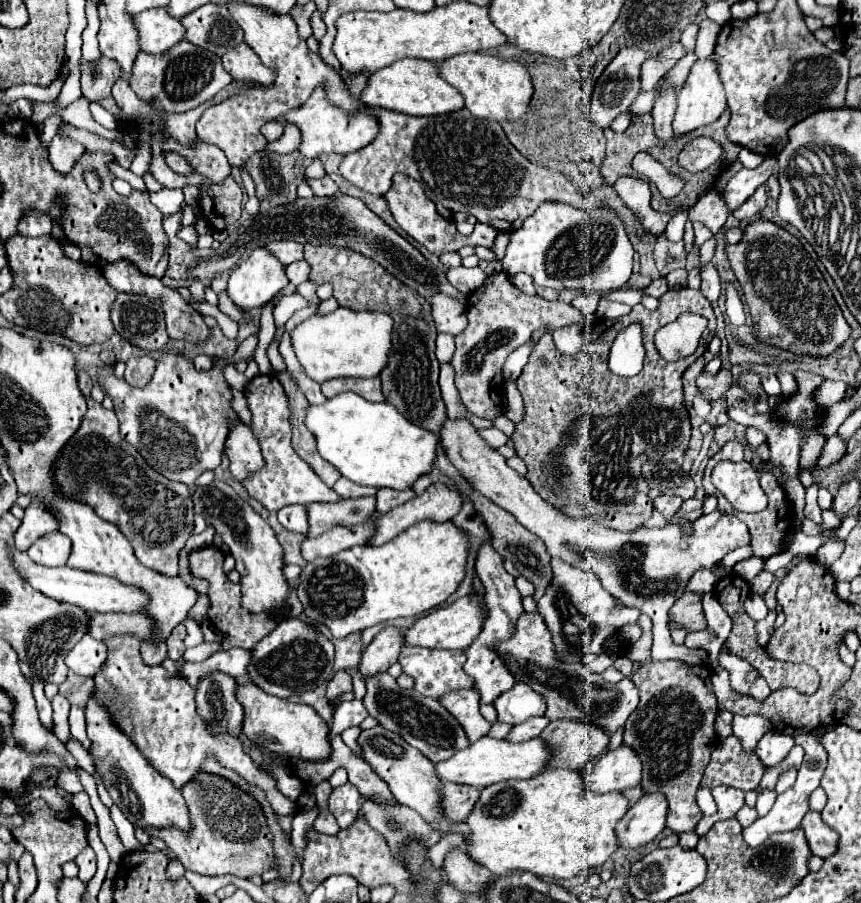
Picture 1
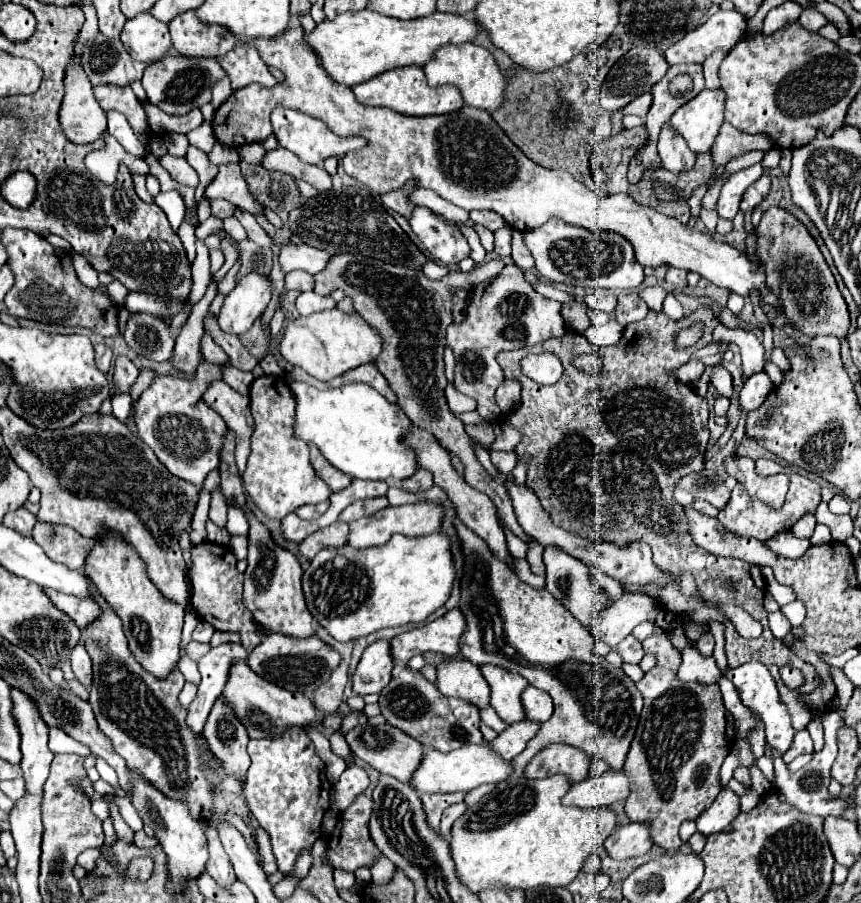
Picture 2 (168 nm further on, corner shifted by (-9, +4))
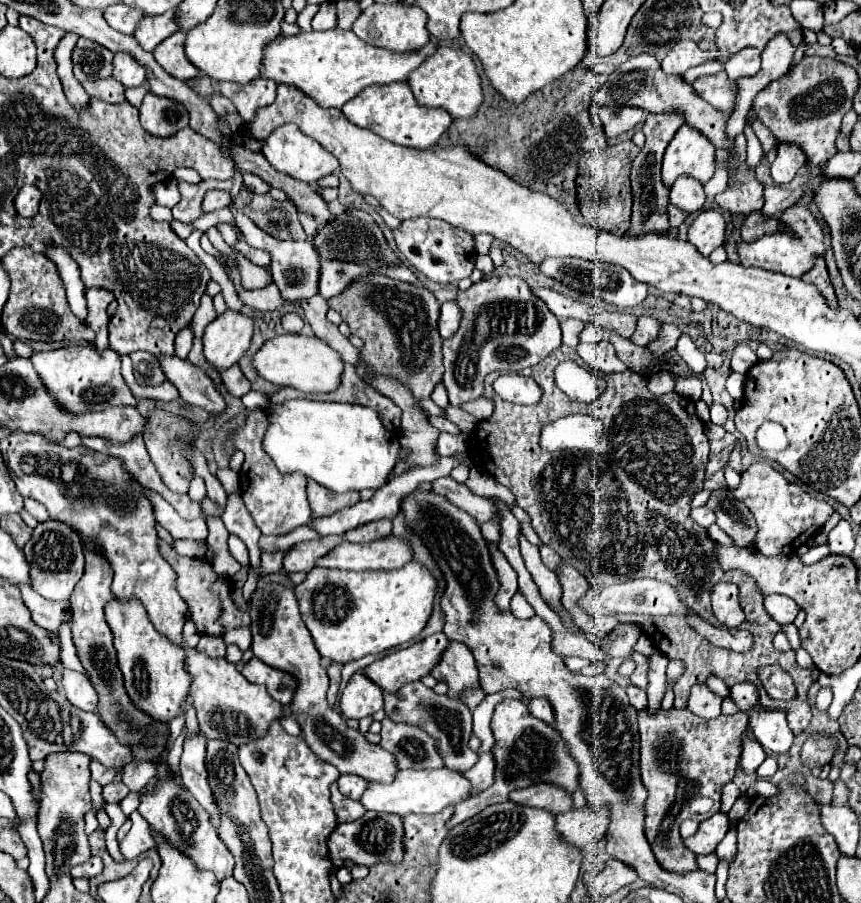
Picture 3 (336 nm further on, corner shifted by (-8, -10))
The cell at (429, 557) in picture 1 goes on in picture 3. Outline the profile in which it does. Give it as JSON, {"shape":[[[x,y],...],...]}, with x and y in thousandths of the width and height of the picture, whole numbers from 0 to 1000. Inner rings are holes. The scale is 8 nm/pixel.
{"shape":[[[473,623],[461,632],[431,635],[368,628],[343,650],[343,661],[370,725],[387,734],[405,734],[484,705],[501,681],[505,652],[505,639],[487,623]]]}

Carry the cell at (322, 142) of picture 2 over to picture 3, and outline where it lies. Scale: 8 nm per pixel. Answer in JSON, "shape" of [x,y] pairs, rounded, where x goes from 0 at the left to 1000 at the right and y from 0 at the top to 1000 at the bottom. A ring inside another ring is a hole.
{"shape":[[[338,136],[331,138],[331,141],[324,141],[322,145],[317,145],[317,150],[312,150],[305,158],[305,172],[308,176],[315,181],[317,187],[340,196],[340,198],[347,198],[352,203],[359,203],[359,205],[368,205],[368,200],[377,194],[384,194],[387,189],[394,187],[394,181],[391,176],[380,167],[375,165],[366,154],[352,150],[345,141],[340,141]]]}

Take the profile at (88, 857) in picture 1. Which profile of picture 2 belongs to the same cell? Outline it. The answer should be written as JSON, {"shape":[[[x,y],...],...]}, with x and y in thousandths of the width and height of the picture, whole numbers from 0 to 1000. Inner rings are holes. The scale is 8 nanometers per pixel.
{"shape":[[[107,938],[107,940],[100,940],[93,949],[91,949],[91,956],[100,962],[100,965],[109,965],[111,962],[111,953],[116,951],[116,940],[114,938]]]}

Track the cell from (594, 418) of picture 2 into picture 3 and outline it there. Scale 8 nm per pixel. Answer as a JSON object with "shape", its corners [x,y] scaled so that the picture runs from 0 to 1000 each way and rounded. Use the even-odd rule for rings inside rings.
{"shape":[[[652,382],[633,400],[605,411],[610,417],[619,417],[631,433],[628,444],[621,449],[593,449],[582,444],[571,430],[578,414],[566,415],[561,440],[575,444],[575,453],[568,464],[554,468],[549,484],[542,486],[547,508],[573,530],[577,530],[577,535],[591,539],[600,559],[614,568],[628,601],[638,604],[656,623],[679,637],[689,652],[747,639],[765,641],[784,650],[789,663],[798,672],[798,679],[772,683],[719,683],[721,690],[740,690],[749,697],[749,701],[756,692],[763,701],[751,703],[758,708],[761,717],[775,730],[791,730],[796,734],[796,743],[782,761],[784,785],[798,783],[803,761],[816,759],[826,748],[840,752],[844,761],[851,761],[854,756],[875,756],[882,761],[884,754],[879,752],[879,739],[900,734],[916,743],[923,754],[926,774],[912,781],[916,785],[914,798],[919,810],[928,814],[942,798],[937,765],[949,754],[951,743],[928,739],[923,721],[907,723],[898,717],[895,708],[907,699],[907,692],[891,681],[875,639],[856,630],[837,630],[830,617],[828,597],[821,586],[814,586],[803,575],[800,557],[805,548],[816,542],[816,526],[823,504],[823,486],[819,482],[819,471],[807,460],[807,446],[791,440],[791,449],[779,449],[777,442],[765,442],[765,449],[756,449],[761,437],[754,435],[751,420],[735,411],[707,415],[703,435],[689,446],[663,444],[642,424],[642,409],[652,400],[675,402],[668,386]],[[666,457],[679,457],[700,466],[700,499],[689,504],[652,504],[628,499],[624,493],[628,475],[640,466]],[[837,643],[854,646],[858,650],[858,668],[868,681],[863,697],[875,703],[875,717],[868,723],[851,723],[847,719],[828,717],[798,690],[798,681],[805,679],[830,692],[830,681],[826,677],[826,652]]]}

